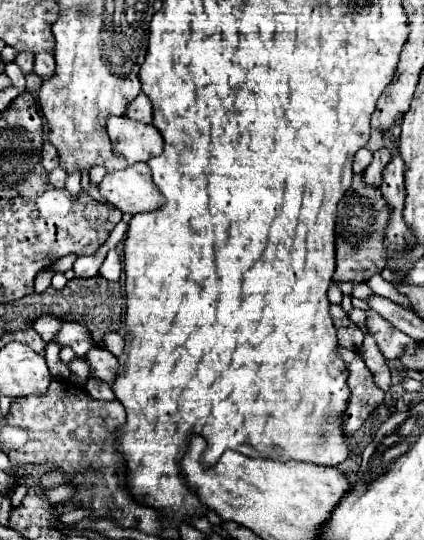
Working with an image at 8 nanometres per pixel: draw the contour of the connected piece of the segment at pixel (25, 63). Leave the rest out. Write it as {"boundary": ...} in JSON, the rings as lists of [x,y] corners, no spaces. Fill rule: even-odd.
{"boundary":[[[18,53],[18,57],[16,57],[16,65],[22,69],[24,75],[28,75],[28,73],[34,71],[32,63],[34,63],[34,55],[32,55],[32,53]]]}

